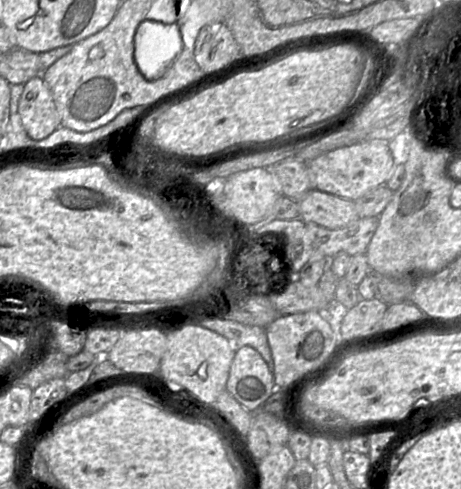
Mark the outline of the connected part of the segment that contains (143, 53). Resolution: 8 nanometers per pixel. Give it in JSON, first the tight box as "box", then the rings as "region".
{"box":[134,20,182,80],"region":[[[144,20],[134,35],[134,61],[147,80],[162,76],[182,49],[182,38],[176,22],[165,24]]]}

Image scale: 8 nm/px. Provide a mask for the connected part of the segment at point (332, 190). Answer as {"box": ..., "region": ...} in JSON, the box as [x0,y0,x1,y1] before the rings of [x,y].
{"box":[307,139,395,201],"region":[[[374,139],[326,152],[308,162],[307,167],[311,189],[355,201],[372,189],[385,185],[395,165],[388,140]]]}

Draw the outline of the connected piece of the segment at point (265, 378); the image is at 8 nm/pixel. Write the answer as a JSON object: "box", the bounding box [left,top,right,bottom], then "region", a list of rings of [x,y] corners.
{"box":[226,346,275,412],"region":[[[250,346],[235,352],[226,390],[249,412],[257,412],[275,391],[273,373],[260,353]]]}

